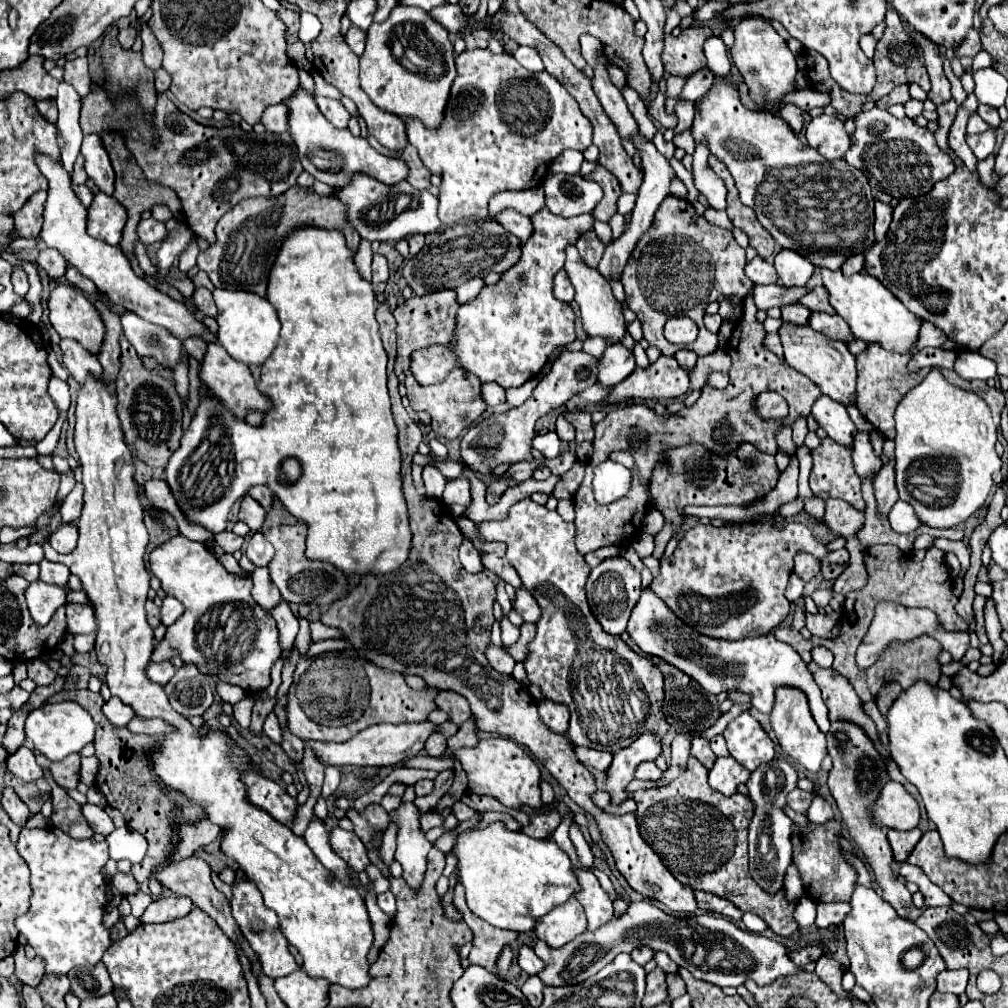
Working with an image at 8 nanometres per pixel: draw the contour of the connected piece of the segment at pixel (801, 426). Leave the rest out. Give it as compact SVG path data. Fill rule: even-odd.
M799 418L793 426L793 444L795 444L795 448L799 448L799 446L803 446L803 440L805 440L805 436L807 436L807 424L805 424L805 418Z

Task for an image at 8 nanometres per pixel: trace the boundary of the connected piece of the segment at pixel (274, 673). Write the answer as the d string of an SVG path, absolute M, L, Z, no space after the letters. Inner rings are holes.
M279 658L279 660L273 664L273 668L271 668L271 684L269 684L269 688L261 694L261 698L275 696L279 684L281 684L281 666L283 666L283 658Z

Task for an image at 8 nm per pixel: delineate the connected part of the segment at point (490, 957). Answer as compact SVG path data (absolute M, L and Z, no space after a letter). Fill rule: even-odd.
M459 884L453 888L453 906L463 916L465 924L473 930L473 950L469 954L469 962L489 968L491 972L497 974L495 960L497 960L499 952L503 950L503 946L517 940L519 934L511 932L511 930L493 928L491 924L487 924L485 920L477 918L473 912L469 912L469 908L465 904L465 892L459 888Z

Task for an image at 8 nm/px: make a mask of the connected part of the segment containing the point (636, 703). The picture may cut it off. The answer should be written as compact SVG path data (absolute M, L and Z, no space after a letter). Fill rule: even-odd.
M525 498L525 500L519 500L519 502L509 510L509 520L503 520L503 522L481 522L481 524L477 524L477 530L479 537L484 541L491 542L491 540L503 540L503 542L507 544L509 564L517 570L517 574L521 576L523 586L525 586L529 592L533 592L533 598L537 600L537 604L539 604L539 608L541 608L541 618L539 618L537 624L535 624L535 626L537 626L537 634L535 634L535 638L527 644L527 650L529 650L529 652L527 652L527 658L523 660L523 664L525 664L525 670L527 670L527 674L529 674L529 682L531 682L531 684L537 684L537 686L541 688L545 700L551 700L551 702L555 702L555 704L563 704L563 706L569 708L571 720L569 720L567 738L569 738L573 744L577 744L577 746L587 746L587 748L595 748L595 750L607 750L607 752L611 752L611 754L617 752L617 750L621 750L621 748L627 748L629 744L633 744L643 732L653 732L653 736L655 736L657 740L663 740L665 734L669 732L669 724L667 724L667 720L665 720L665 716L663 716L663 698L665 698L665 692L663 692L663 676L661 676L661 670L659 670L649 658L639 656L637 652L633 652L619 636L607 634L607 632L601 628L601 624L597 624L597 618L593 616L593 612L591 612L591 608L589 608L589 604L587 604L587 596L585 596L585 582L587 582L587 578L589 578L591 568L589 568L589 564L585 562L585 558L577 552L577 548L575 548L575 524L573 524L573 522L565 522L557 512L551 512L551 510L547 510L545 506L533 502L531 498ZM613 682L615 682L615 688L619 686L619 688L623 690L623 698L627 696L627 712L625 712L625 706L619 706L619 704L617 704L617 714L613 714L611 722L607 722L607 714L601 712L601 710L605 708L605 706L601 704L601 692L603 692L603 690L611 690L611 688L613 688Z

